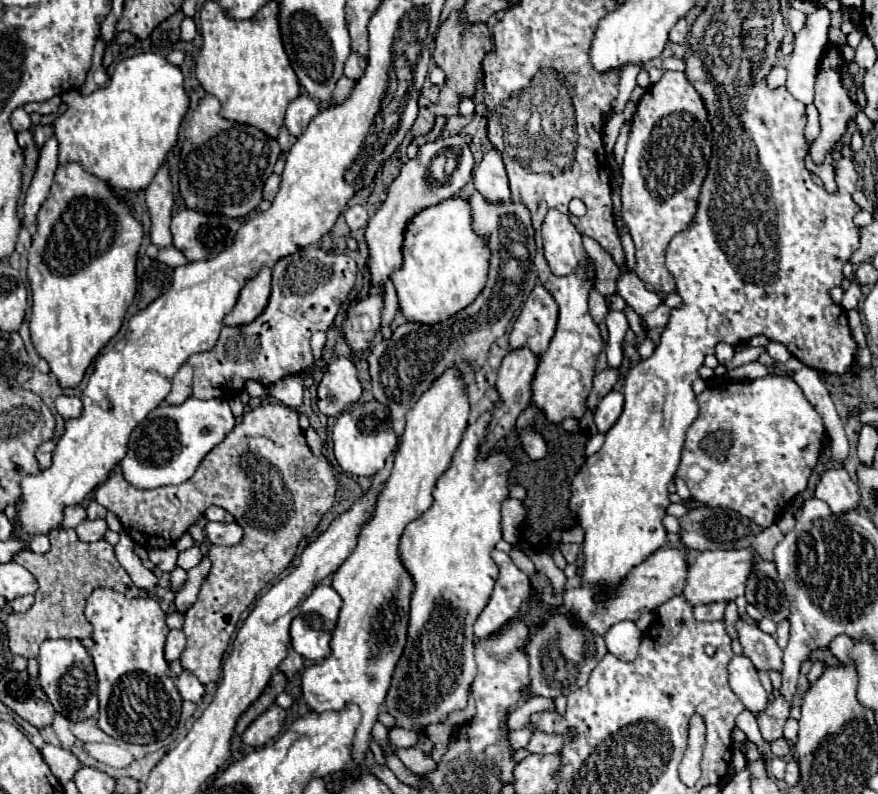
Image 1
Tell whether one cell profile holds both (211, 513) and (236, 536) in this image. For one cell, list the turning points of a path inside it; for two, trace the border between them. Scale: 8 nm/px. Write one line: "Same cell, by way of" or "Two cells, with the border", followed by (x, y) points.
Two cells, with the border (204, 522), (214, 521), (230, 523), (234, 521)

